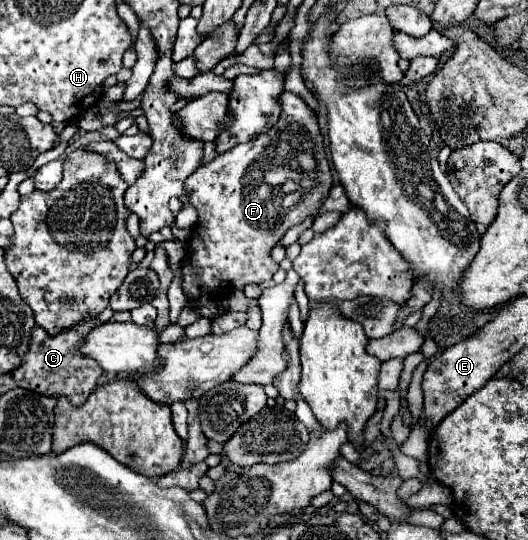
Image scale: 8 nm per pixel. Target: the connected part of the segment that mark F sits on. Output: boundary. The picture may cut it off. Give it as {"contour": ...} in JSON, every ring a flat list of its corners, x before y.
{"contour":[[289,90,281,94,281,108,279,122,269,132,257,136,249,144,239,144,223,154,217,154,215,160,199,166,185,182,189,202,199,212,199,222,193,228,187,254,183,258,183,292,189,298,197,298,197,302,201,302,201,296,213,298,213,292,221,282,229,282,231,286,243,290,249,282,259,284,271,280,279,270,279,264,269,256,271,248,291,226,301,224,307,216,317,216,329,196,331,168,313,110,301,96]]}

